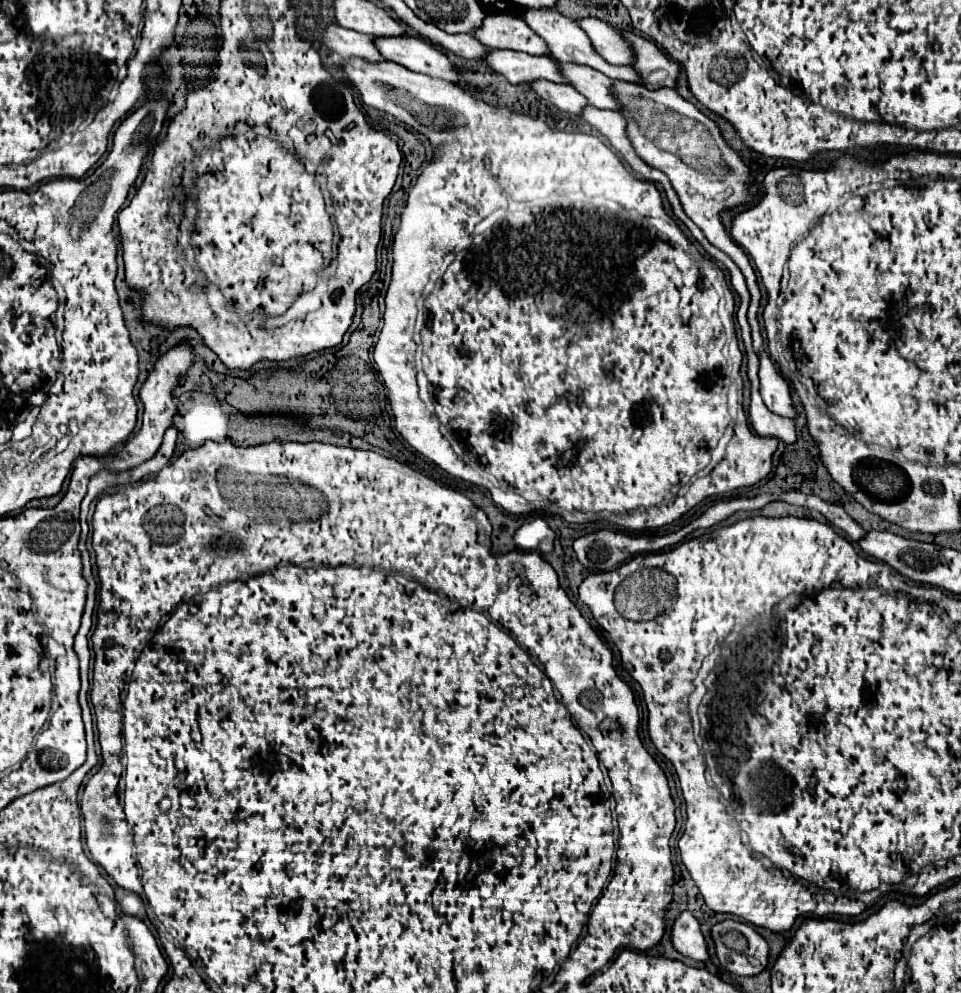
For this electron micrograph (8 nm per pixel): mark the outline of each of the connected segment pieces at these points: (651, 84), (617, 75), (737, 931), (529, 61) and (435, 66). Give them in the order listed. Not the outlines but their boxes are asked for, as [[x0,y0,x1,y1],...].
[[622,32,680,90],[522,8,642,84],[712,920,768,976],[486,50,570,84],[376,36,460,82]]

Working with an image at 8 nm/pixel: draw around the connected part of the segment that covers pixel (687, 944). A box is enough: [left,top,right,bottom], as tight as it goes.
[672,912,710,962]

